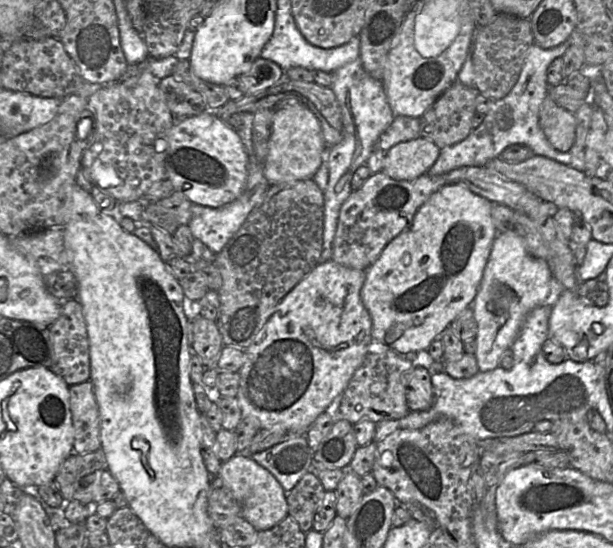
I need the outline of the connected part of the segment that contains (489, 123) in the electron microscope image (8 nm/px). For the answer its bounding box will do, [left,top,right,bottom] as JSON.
[426,37,584,175]

